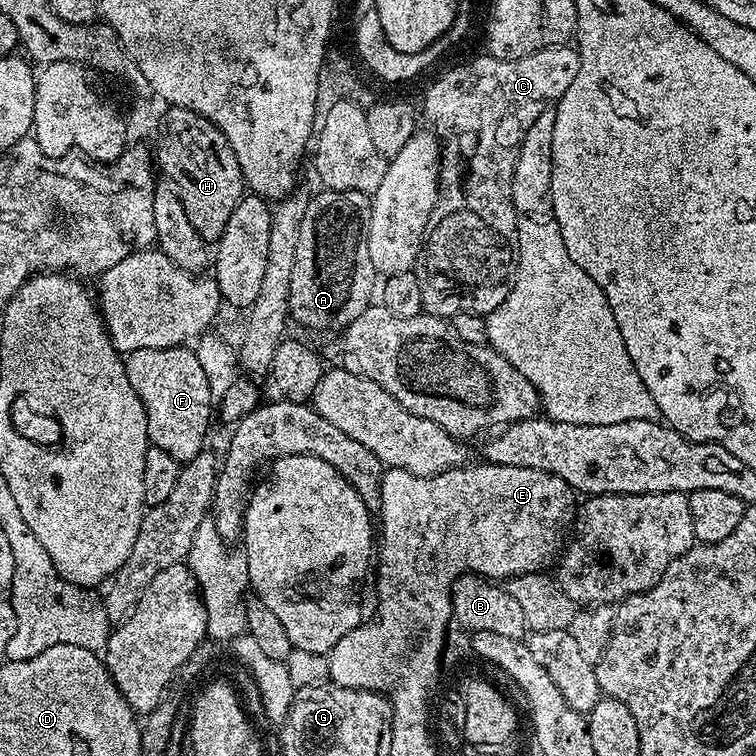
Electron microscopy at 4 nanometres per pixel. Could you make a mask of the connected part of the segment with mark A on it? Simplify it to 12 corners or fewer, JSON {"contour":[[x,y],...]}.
{"contour":[[320,190],[298,230],[288,311],[316,332],[373,303],[372,201]]}

